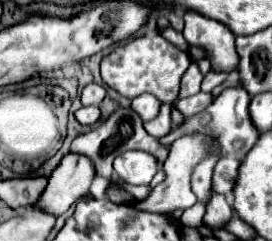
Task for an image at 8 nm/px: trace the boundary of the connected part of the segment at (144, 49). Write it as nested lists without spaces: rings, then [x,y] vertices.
[[[162,35],[154,37],[134,37],[128,39],[124,45],[116,47],[104,61],[102,61],[102,79],[122,93],[128,99],[134,99],[142,93],[152,93],[162,103],[172,103],[178,97],[180,79],[190,65],[190,57],[166,41]]]

